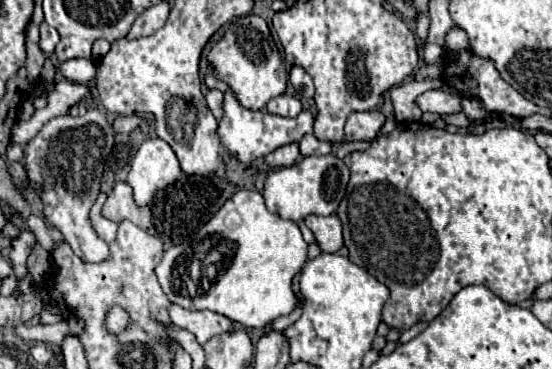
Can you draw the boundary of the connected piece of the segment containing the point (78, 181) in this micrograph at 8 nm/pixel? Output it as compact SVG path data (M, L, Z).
M99 108L87 110L83 116L57 116L41 128L41 132L25 146L25 170L31 180L43 186L41 202L45 218L63 232L71 250L83 262L105 262L111 258L107 242L103 242L89 222L89 208L97 200L105 158L113 148L115 132Z

